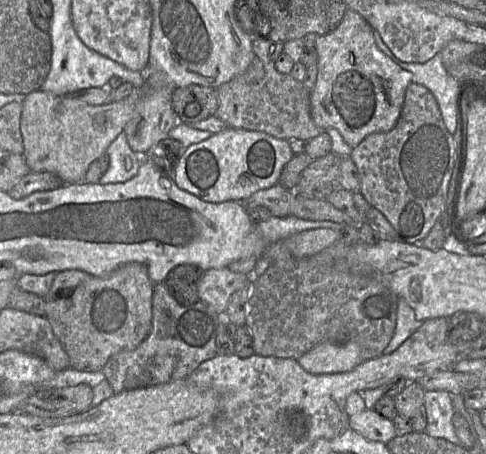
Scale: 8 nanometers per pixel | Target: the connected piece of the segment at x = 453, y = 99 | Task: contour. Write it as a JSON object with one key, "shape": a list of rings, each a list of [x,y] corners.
{"shape":[[[373,29],[378,48],[397,65],[412,73],[412,82],[425,86],[434,95],[447,130],[458,136],[460,103],[465,93],[459,81],[445,69],[440,53],[425,63],[407,63],[398,59],[385,44],[380,34]]]}

